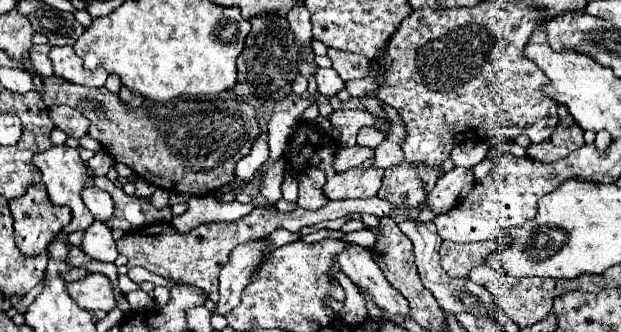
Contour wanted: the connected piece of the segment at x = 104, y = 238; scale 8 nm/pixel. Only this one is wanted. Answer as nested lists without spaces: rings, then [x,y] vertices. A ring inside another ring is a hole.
[[[94,222],[90,228],[86,228],[86,234],[82,238],[82,250],[86,256],[96,260],[98,248],[116,248],[116,242],[112,238],[112,230],[104,222]]]

